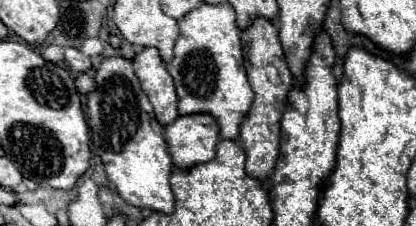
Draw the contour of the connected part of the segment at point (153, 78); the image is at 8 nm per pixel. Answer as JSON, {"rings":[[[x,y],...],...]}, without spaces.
{"rings":[[[145,47],[133,59],[135,73],[141,81],[143,91],[149,95],[149,101],[155,107],[155,117],[161,125],[169,125],[177,119],[177,93],[173,77],[165,67],[165,61],[159,55],[159,49]]]}

